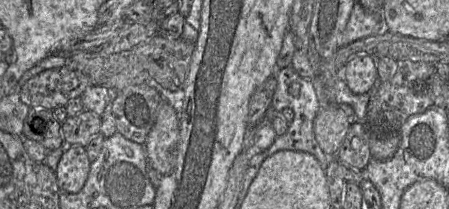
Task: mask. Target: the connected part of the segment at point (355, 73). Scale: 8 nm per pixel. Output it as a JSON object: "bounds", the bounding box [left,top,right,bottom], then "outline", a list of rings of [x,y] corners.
{"bounds":[343,53,378,94],"outline":[[[358,53],[346,63],[343,71],[343,80],[354,94],[364,94],[378,81],[375,61],[367,53]]]}

